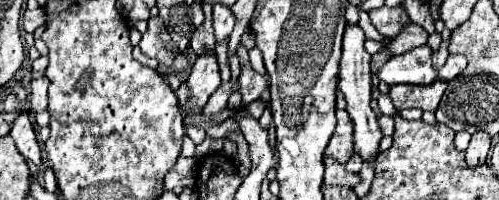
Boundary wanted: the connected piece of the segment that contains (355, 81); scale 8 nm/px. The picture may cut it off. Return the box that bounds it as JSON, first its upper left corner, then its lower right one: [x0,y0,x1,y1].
[339,26,383,162]

